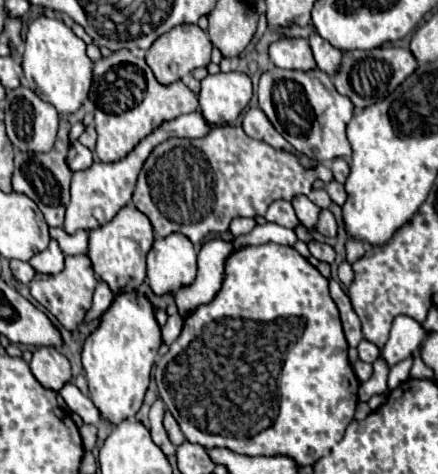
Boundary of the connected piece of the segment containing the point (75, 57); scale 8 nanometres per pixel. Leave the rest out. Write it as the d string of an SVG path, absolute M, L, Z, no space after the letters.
M38 17L28 25L28 35L26 35L26 51L22 59L24 75L28 87L44 101L52 103L58 113L74 113L84 99L88 97L90 85L92 85L92 61L86 55L86 43L60 19L50 19L50 17Z

